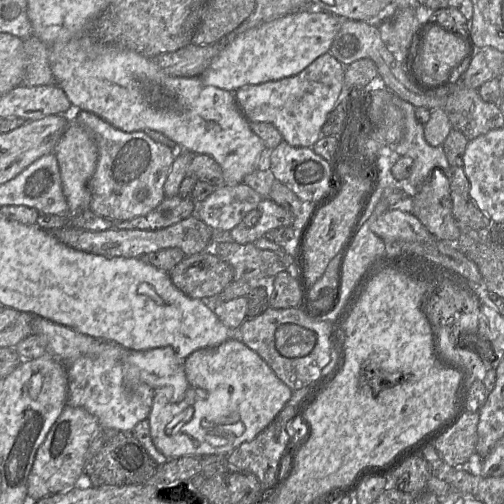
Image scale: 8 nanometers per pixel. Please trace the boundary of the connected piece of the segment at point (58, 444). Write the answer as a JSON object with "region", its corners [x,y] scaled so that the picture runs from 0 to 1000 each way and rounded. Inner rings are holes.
{"region":[[[131,804],[75,889],[56,944],[54,978],[60,990],[133,974],[165,956],[171,897],[188,859],[200,849],[188,825],[165,810]]]}

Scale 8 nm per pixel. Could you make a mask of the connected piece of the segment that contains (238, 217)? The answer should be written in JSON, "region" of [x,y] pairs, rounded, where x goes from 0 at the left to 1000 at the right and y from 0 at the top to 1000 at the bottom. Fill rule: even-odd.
{"region":[[[486,365],[429,371],[401,401],[391,405],[387,427],[431,460],[454,460],[518,401],[522,391]]]}

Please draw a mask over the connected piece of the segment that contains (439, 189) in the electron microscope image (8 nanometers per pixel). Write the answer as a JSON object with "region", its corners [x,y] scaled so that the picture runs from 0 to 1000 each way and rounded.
{"region":[[[863,333],[813,391],[772,415],[817,423],[869,476],[905,480],[913,454],[897,421],[893,361],[881,339]]]}

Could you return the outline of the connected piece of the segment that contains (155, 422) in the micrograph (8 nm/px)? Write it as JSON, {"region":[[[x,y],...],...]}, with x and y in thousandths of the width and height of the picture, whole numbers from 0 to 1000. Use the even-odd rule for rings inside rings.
{"region":[[[454,673],[429,688],[385,696],[365,712],[365,730],[377,768],[409,776],[409,788],[391,792],[381,804],[385,821],[379,833],[353,853],[333,853],[343,829],[377,808],[367,796],[339,798],[345,778],[339,768],[306,772],[304,802],[294,825],[302,875],[333,911],[361,905],[452,903],[478,881],[514,863],[556,819],[579,786],[579,774],[548,746],[532,722],[474,673]],[[466,839],[484,843],[484,857],[476,865],[442,855],[442,851],[456,851],[456,843]]]}

